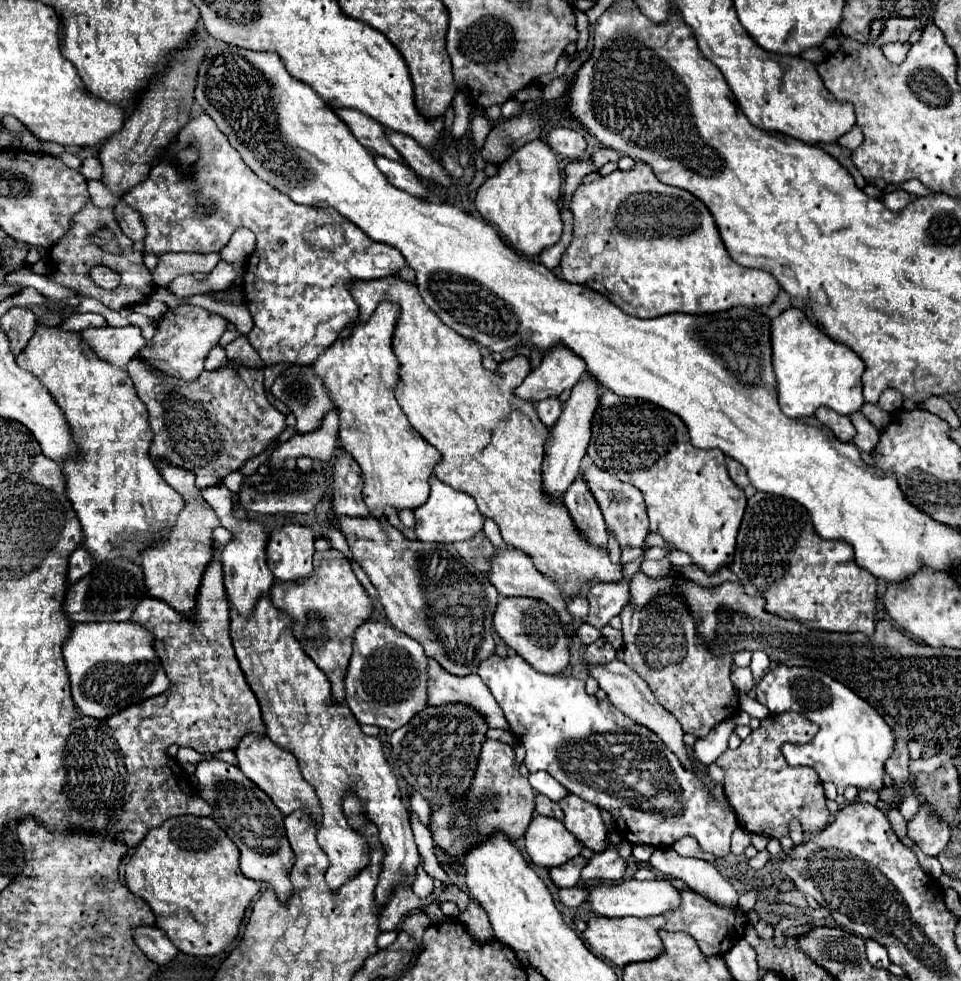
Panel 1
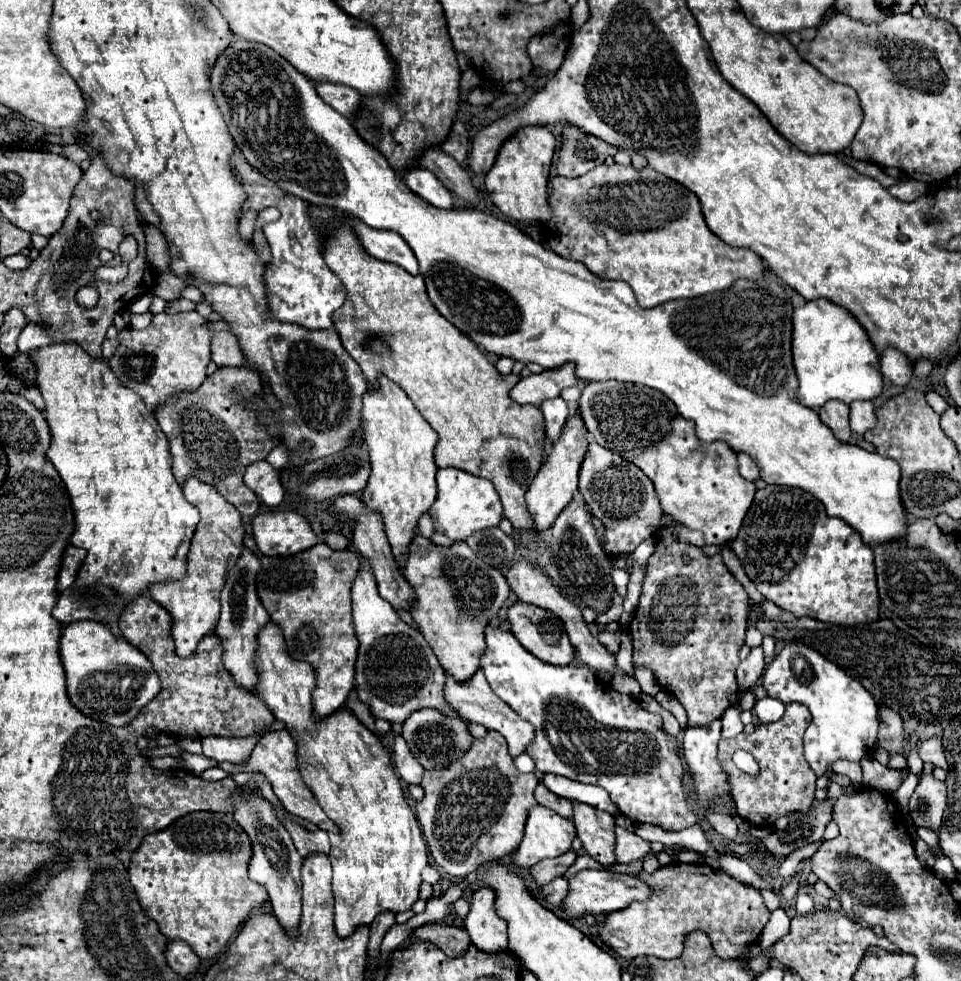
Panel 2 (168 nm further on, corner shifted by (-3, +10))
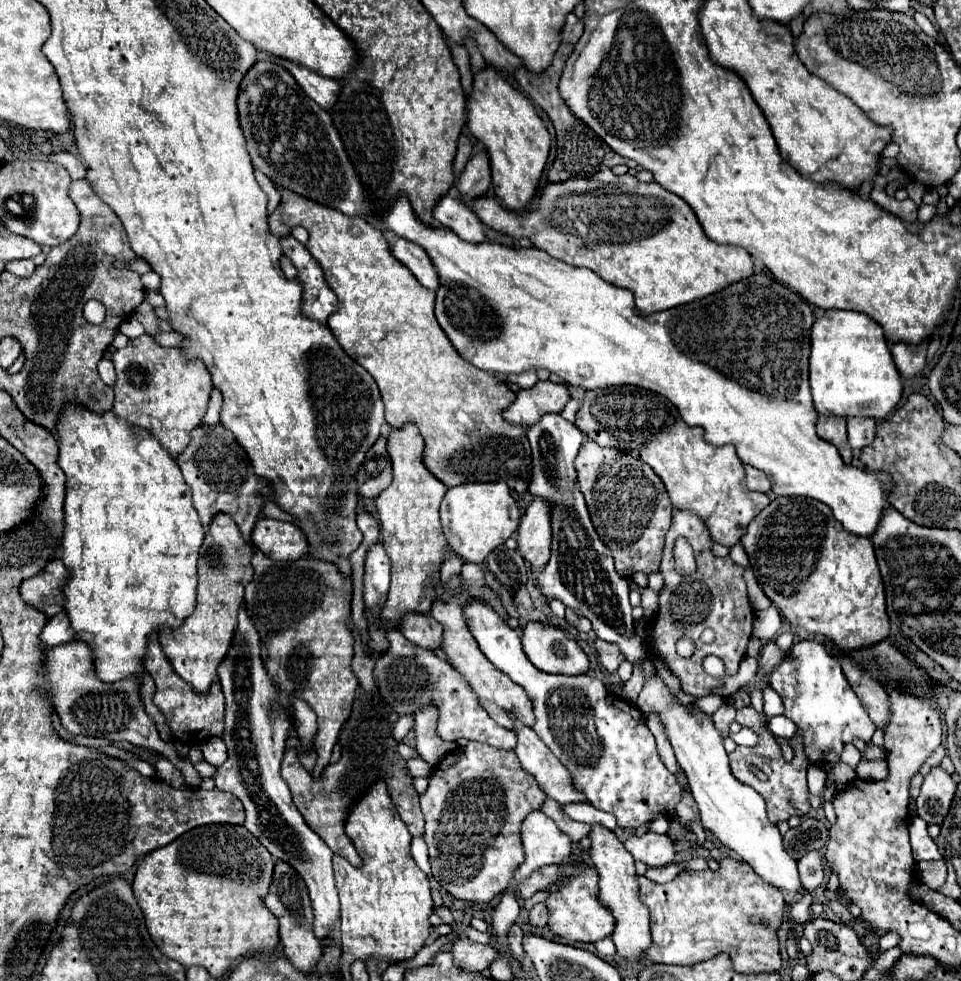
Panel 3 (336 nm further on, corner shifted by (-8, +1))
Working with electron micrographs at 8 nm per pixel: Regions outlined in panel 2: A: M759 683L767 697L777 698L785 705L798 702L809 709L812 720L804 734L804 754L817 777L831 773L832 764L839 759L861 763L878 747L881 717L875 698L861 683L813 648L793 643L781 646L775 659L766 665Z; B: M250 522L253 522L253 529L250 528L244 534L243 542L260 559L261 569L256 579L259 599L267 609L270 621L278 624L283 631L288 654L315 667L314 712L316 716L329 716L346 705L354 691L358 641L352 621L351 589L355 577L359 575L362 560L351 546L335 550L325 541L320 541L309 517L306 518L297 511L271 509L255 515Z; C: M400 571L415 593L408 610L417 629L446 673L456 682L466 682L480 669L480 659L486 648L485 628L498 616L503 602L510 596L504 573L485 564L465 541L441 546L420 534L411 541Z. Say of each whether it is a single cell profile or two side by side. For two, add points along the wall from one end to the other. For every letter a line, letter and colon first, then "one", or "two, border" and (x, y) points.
A: one
B: two, border (250, 530), (257, 550), (264, 555), (270, 556), (290, 555), (302, 551), (319, 541)
C: one

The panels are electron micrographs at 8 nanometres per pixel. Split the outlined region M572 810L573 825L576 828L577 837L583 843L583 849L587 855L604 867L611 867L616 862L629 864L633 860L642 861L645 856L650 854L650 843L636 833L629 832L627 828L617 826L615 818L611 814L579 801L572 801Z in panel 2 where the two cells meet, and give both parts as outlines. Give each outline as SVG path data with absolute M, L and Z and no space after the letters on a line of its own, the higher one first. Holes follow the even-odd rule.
M572 801L572 810L573 825L586 854L606 868L616 864L615 818L579 801Z
M615 825L614 854L619 864L629 864L633 860L642 861L651 852L650 843L640 838L636 833L631 833L627 828Z

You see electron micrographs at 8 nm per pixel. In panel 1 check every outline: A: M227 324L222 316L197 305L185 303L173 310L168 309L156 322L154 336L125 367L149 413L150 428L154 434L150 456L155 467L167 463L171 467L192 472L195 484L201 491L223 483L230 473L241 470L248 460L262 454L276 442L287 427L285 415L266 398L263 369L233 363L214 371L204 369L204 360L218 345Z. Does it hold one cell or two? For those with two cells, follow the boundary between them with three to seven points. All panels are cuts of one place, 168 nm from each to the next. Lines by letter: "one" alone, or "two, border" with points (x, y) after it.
A: two, border (136, 356), (150, 368), (186, 381), (196, 379), (204, 369)

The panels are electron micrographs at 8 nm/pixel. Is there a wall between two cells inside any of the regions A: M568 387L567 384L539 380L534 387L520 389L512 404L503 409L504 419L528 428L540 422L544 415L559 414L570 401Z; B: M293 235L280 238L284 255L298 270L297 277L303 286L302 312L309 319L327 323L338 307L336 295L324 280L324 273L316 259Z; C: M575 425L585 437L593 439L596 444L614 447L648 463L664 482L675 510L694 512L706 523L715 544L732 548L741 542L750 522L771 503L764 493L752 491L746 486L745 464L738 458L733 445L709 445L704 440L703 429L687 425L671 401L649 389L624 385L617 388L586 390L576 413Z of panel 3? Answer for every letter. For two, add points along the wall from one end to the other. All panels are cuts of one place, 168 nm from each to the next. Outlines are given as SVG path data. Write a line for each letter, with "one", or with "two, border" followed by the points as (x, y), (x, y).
A: one
B: one
C: one

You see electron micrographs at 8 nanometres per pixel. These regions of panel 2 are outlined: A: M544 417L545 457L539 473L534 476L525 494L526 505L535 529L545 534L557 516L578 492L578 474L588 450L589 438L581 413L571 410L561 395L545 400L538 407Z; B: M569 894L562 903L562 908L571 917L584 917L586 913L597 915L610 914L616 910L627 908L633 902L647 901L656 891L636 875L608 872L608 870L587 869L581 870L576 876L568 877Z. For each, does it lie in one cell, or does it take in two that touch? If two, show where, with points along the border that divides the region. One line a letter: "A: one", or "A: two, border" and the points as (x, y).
A: two, border (572, 411), (567, 416), (557, 439), (549, 445)
B: one

